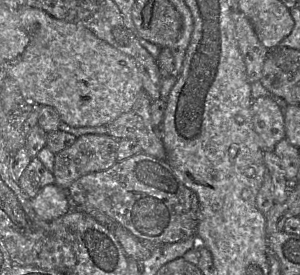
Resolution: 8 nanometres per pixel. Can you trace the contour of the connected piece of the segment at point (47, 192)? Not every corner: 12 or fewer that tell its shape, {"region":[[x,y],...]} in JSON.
{"region":[[44,186],[30,205],[50,222],[70,211],[67,191]]}

